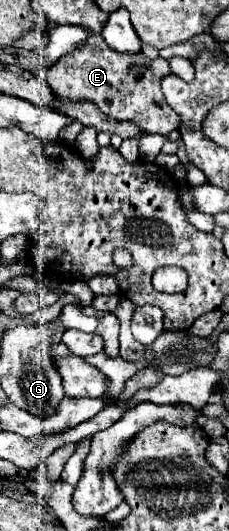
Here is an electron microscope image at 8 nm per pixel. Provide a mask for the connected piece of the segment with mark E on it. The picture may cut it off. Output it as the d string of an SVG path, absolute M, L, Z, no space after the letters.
M91 34L73 54L65 54L51 66L47 82L61 100L89 100L107 116L133 122L147 134L169 134L181 126L179 114L171 110L161 92L161 80L169 74L171 66L165 58L149 60L143 54L119 54L107 46L101 34Z

